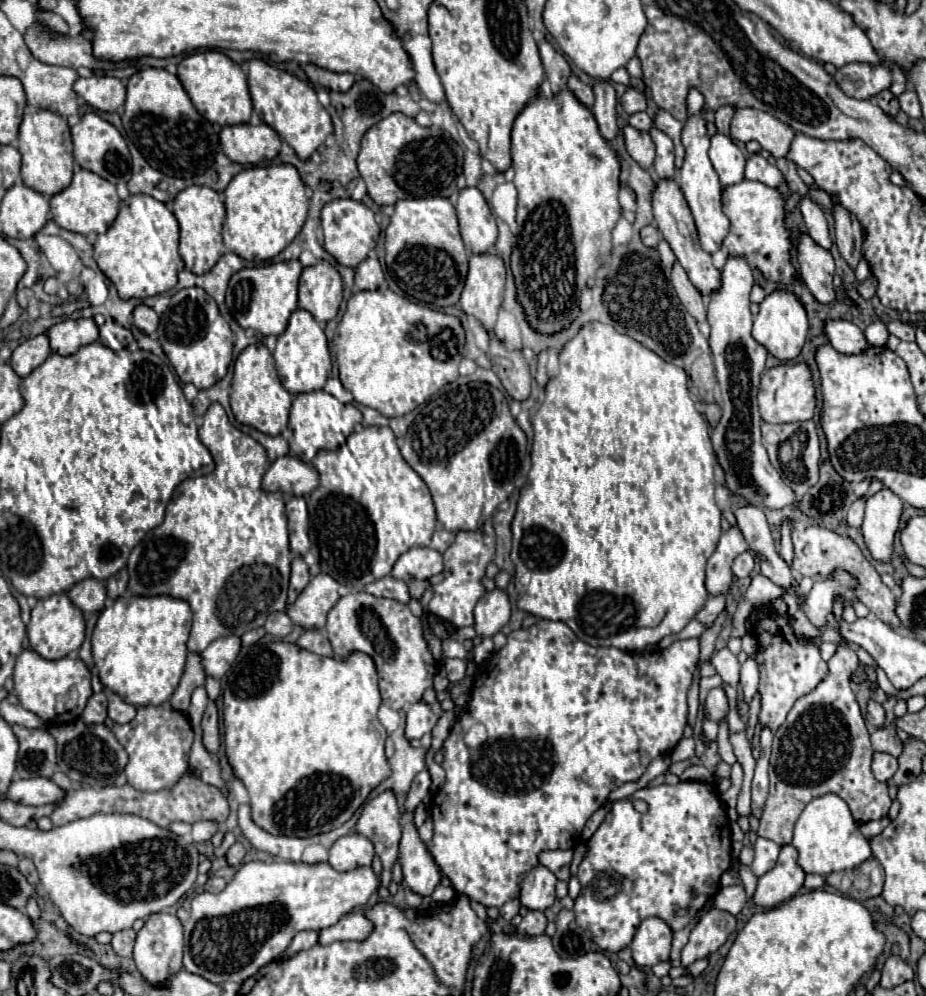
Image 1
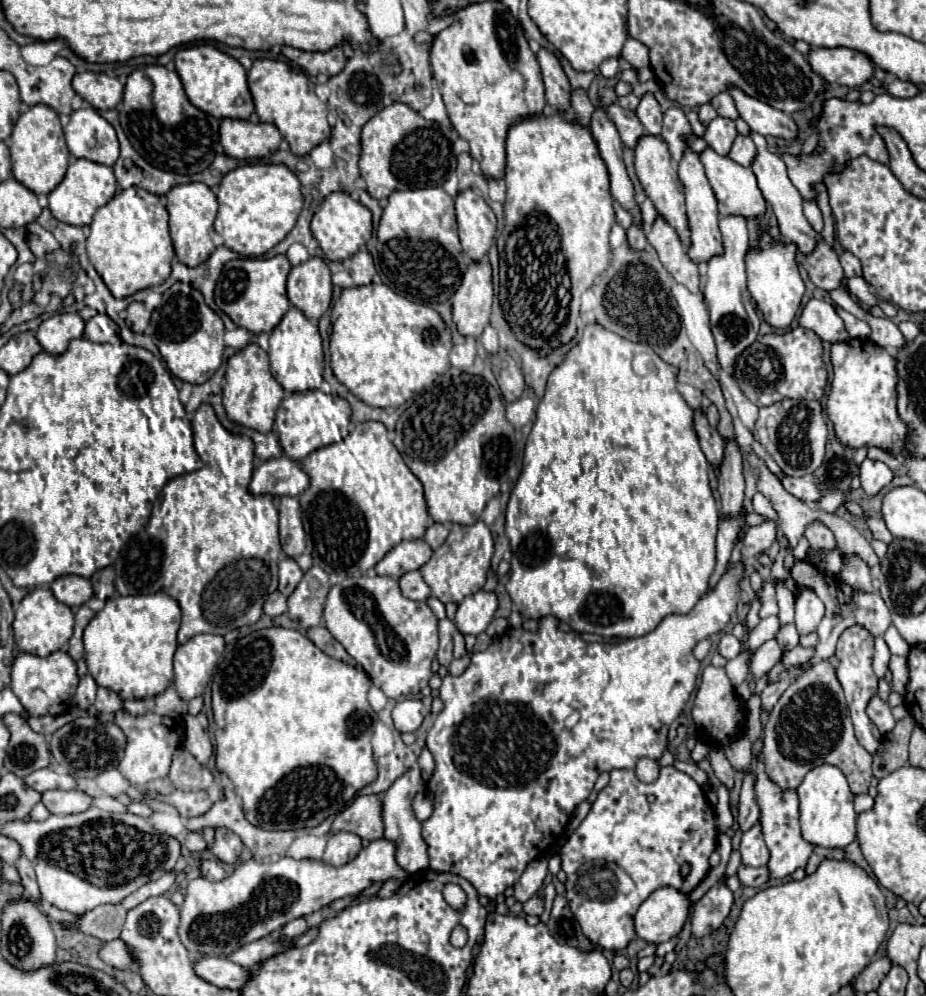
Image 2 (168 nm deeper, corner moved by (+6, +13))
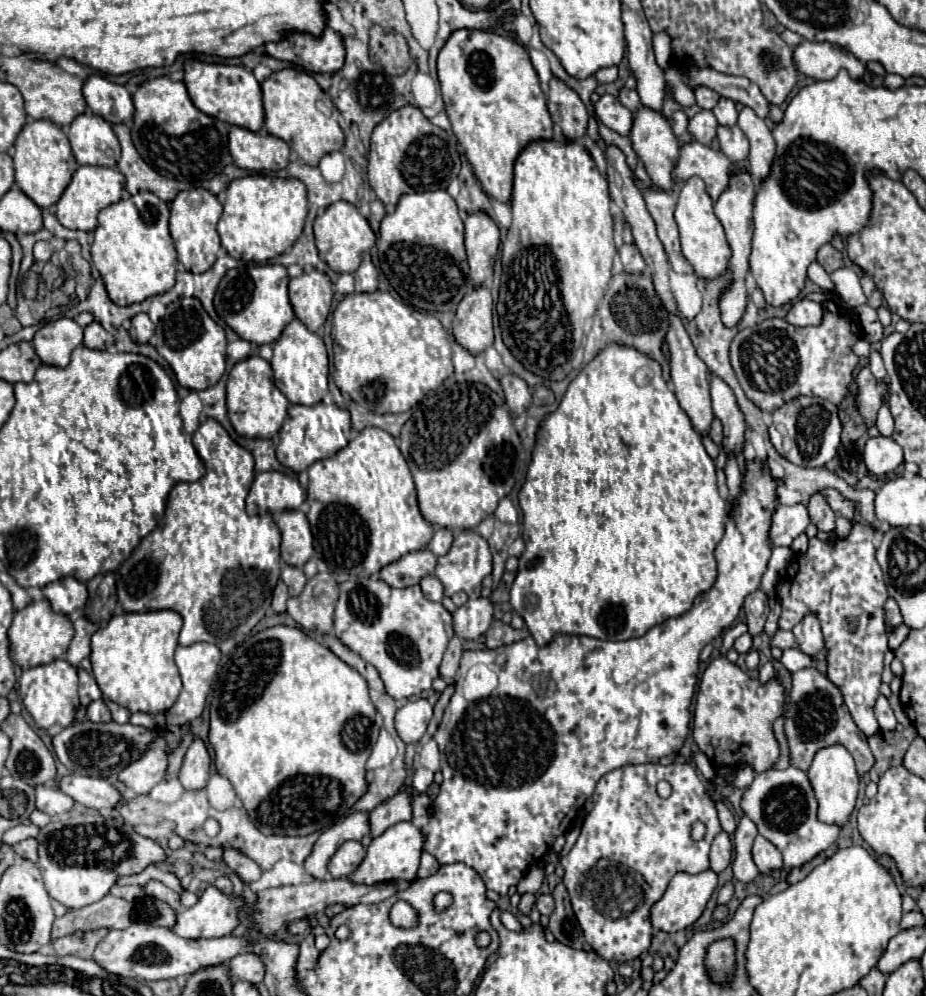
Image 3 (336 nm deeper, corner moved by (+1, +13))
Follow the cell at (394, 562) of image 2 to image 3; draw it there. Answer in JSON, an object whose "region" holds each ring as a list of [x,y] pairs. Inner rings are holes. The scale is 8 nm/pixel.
{"region":[[[420,549],[414,553],[406,553],[398,561],[386,565],[380,571],[380,579],[392,587],[410,587],[416,585],[422,577],[432,575],[436,567],[436,555],[430,549]]]}

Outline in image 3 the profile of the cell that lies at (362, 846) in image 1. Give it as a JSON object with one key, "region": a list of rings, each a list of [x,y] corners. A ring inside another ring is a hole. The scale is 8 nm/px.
{"region":[[[346,841],[338,847],[334,857],[328,863],[328,871],[332,877],[348,877],[364,859],[366,849],[360,841]]]}

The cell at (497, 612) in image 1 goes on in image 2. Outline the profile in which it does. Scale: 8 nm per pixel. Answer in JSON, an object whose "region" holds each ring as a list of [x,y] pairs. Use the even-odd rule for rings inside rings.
{"region":[[[477,591],[459,603],[455,625],[463,635],[479,635],[491,623],[495,609],[497,609],[495,593]]]}

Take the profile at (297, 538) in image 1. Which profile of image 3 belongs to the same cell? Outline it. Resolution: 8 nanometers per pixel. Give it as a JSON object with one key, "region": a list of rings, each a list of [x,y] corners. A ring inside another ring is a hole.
{"region":[[[288,509],[276,515],[276,523],[282,533],[282,559],[288,565],[302,567],[314,553],[306,515],[300,509]]]}

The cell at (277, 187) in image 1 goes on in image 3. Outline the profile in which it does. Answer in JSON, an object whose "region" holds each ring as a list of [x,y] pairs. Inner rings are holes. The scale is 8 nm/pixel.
{"region":[[[252,173],[234,179],[226,189],[224,213],[218,221],[218,235],[222,247],[236,259],[246,263],[262,263],[282,255],[300,237],[308,215],[306,185],[298,179],[270,177]]]}

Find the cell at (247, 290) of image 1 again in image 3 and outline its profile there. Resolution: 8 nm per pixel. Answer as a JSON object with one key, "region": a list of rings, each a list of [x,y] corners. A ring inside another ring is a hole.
{"region":[[[246,263],[242,267],[230,269],[226,277],[220,281],[214,307],[220,315],[220,319],[226,321],[242,339],[262,345],[262,343],[274,343],[282,329],[294,319],[294,309],[288,299],[288,271],[284,265],[256,265]]]}

